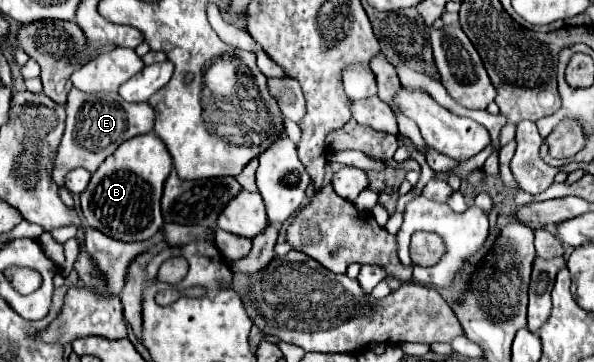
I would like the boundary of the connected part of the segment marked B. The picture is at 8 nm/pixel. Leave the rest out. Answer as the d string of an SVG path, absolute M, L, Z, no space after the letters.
M153 133L139 135L119 145L117 151L91 175L87 189L81 193L81 211L87 225L111 239L129 243L153 237L163 225L159 201L171 169L171 155L165 143Z

